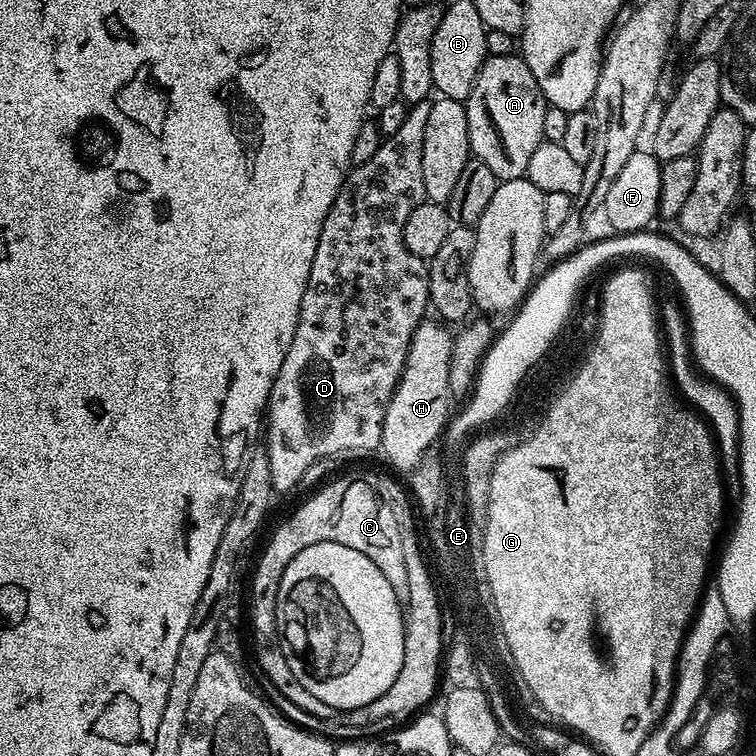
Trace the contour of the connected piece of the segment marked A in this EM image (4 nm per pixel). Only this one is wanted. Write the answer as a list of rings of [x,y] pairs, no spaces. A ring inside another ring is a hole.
[[[523,55],[488,56],[464,105],[470,130],[471,155],[494,170],[497,181],[518,180],[527,173],[530,157],[543,144],[542,122],[549,103],[530,74]]]

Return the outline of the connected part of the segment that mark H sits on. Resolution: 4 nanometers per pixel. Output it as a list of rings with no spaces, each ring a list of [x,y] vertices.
[[[425,319],[424,323],[416,328],[412,335],[412,341],[408,347],[406,366],[400,375],[400,381],[392,392],[390,402],[386,406],[386,418],[382,422],[382,438],[379,451],[384,452],[388,464],[405,474],[411,473],[414,468],[429,455],[428,447],[445,435],[445,428],[450,423],[450,411],[448,407],[454,403],[454,397],[450,390],[450,354],[452,353],[453,333],[447,332],[443,323],[435,319]]]

